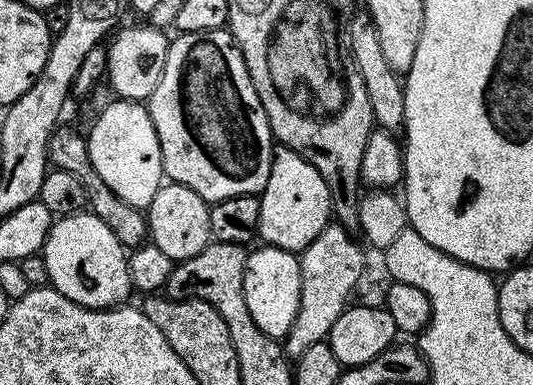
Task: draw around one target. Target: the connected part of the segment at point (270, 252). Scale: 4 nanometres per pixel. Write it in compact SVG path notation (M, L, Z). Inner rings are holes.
M258 245L253 250L246 256L244 269L244 301L248 301L248 313L252 313L252 321L256 321L264 333L273 339L285 340L300 309L299 256L269 245Z

